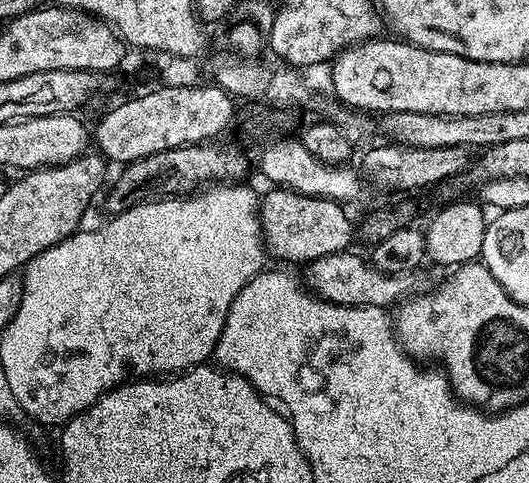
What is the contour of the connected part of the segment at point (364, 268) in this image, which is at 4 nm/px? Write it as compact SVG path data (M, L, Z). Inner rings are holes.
M347 249L305 264L305 286L318 298L325 299L328 303L345 307L381 307L383 309L393 308L417 288L414 287L418 283L417 274L385 275L363 256L362 260L360 256L353 255L352 252L353 250Z

